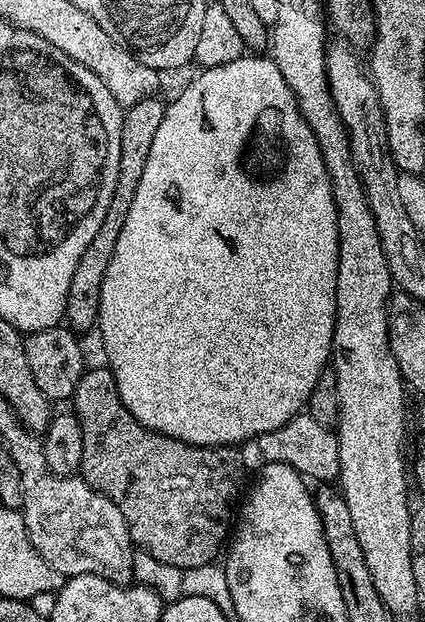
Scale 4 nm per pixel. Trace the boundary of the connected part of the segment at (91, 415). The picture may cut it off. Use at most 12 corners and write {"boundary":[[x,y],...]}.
{"boundary":[[105,364],[72,413],[80,477],[182,572],[230,537],[245,462],[131,416]]}

